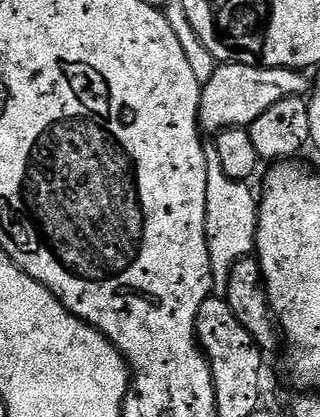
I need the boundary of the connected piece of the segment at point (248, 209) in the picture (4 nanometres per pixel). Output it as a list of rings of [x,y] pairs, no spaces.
[[[216,149],[205,152],[207,161],[207,221],[205,236],[207,249],[213,266],[213,282],[217,285],[228,283],[231,271],[241,259],[250,258],[257,246],[257,213],[258,196],[253,196],[248,182],[239,183],[223,173],[223,165],[219,165],[219,153]]]

